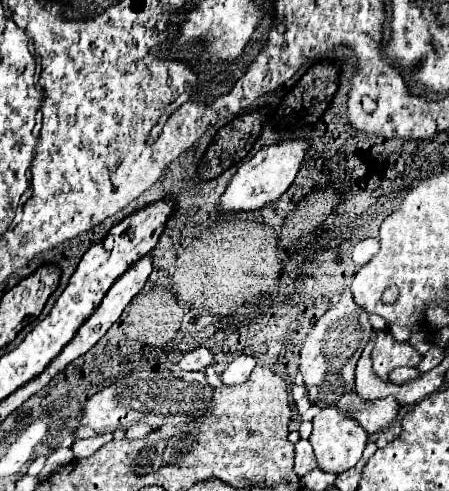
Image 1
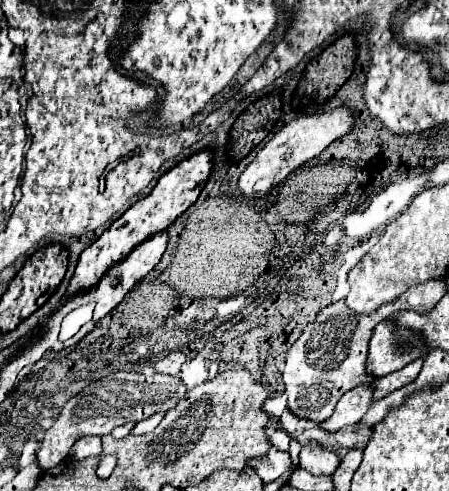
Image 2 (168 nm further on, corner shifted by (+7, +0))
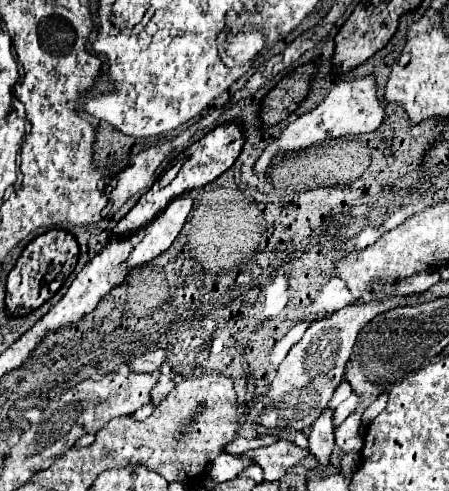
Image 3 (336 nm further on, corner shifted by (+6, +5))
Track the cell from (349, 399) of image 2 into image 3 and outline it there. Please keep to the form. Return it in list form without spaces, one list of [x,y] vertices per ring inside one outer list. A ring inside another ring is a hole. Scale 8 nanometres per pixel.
[[[326,410],[310,430],[308,436],[310,454],[318,460],[316,472],[322,474],[330,466],[330,454],[334,450],[334,426],[332,426],[332,410]]]

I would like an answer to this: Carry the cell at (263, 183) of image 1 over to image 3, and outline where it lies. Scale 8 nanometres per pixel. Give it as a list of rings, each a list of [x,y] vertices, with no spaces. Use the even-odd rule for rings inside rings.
[[[368,74],[364,78],[354,78],[354,80],[344,80],[334,84],[334,88],[328,92],[328,96],[324,98],[324,102],[314,108],[312,112],[296,118],[278,140],[274,140],[264,154],[260,156],[260,160],[256,162],[256,172],[266,172],[272,158],[280,156],[284,152],[296,152],[296,150],[304,150],[312,144],[320,144],[324,140],[330,138],[338,138],[338,136],[346,136],[346,134],[362,134],[362,132],[374,132],[384,120],[384,102],[378,100],[376,96],[376,76]]]

